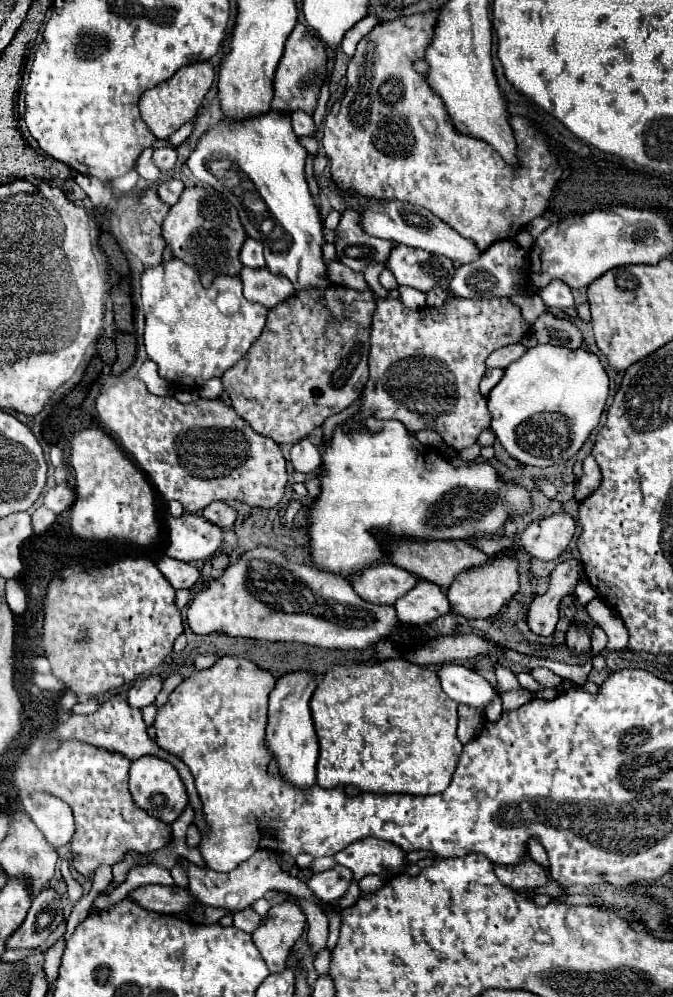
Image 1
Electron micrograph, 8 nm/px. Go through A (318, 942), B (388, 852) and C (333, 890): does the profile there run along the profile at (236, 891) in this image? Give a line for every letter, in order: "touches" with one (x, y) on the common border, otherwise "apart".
A: touches (316, 904)
B: touches (336, 909)
C: touches (317, 895)

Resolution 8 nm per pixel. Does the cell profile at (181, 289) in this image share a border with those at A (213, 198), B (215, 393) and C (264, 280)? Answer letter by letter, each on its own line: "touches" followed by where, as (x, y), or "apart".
A: touches (198, 273)
B: touches (207, 381)
C: touches (248, 299)

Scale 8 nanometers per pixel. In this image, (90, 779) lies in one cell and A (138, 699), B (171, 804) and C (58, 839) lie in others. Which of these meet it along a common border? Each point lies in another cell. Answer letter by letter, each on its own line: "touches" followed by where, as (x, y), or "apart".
A: apart
B: touches (137, 804)
C: touches (65, 803)

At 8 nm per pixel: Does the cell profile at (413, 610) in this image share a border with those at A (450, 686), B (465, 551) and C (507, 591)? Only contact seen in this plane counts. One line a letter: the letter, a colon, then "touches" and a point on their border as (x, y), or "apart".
A: apart
B: touches (434, 582)
C: touches (447, 599)

